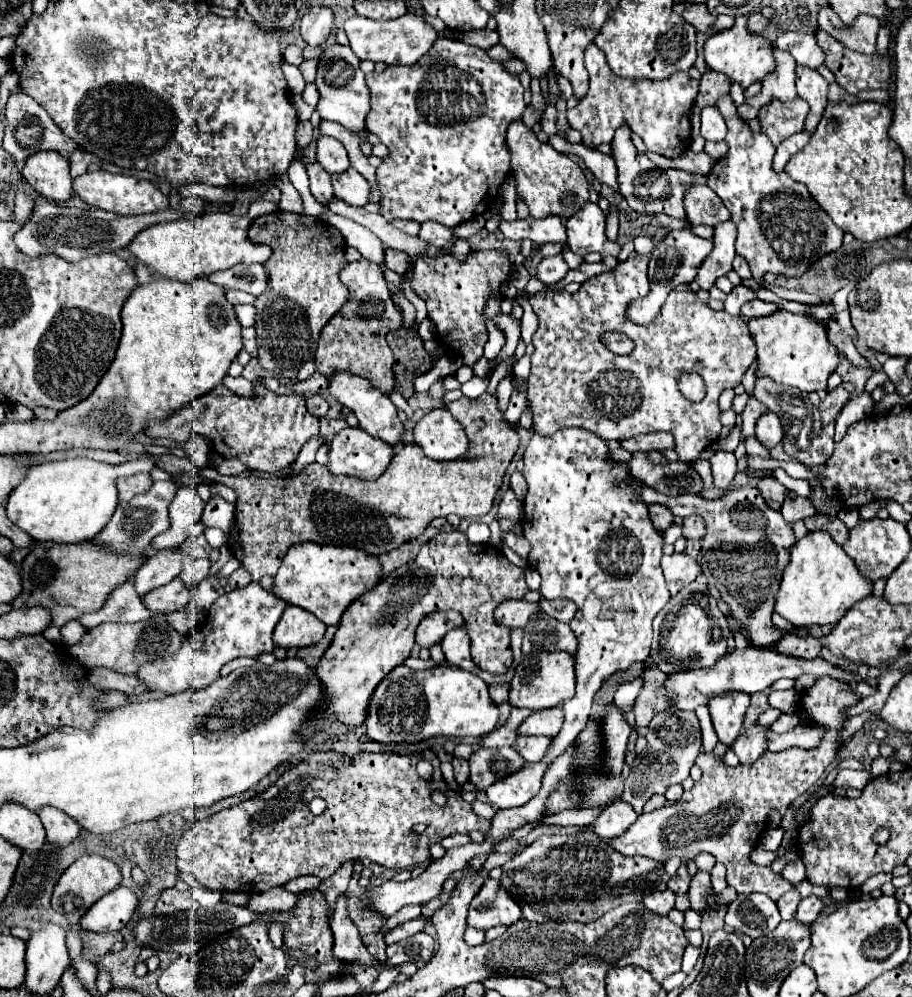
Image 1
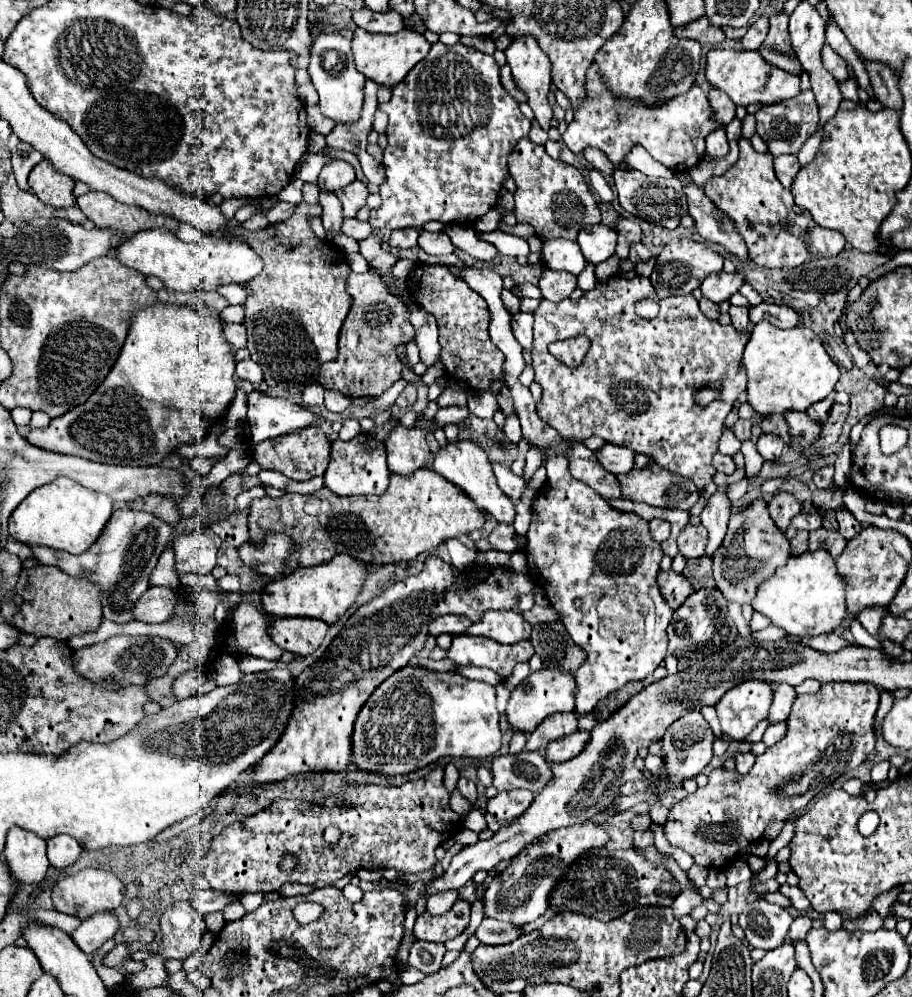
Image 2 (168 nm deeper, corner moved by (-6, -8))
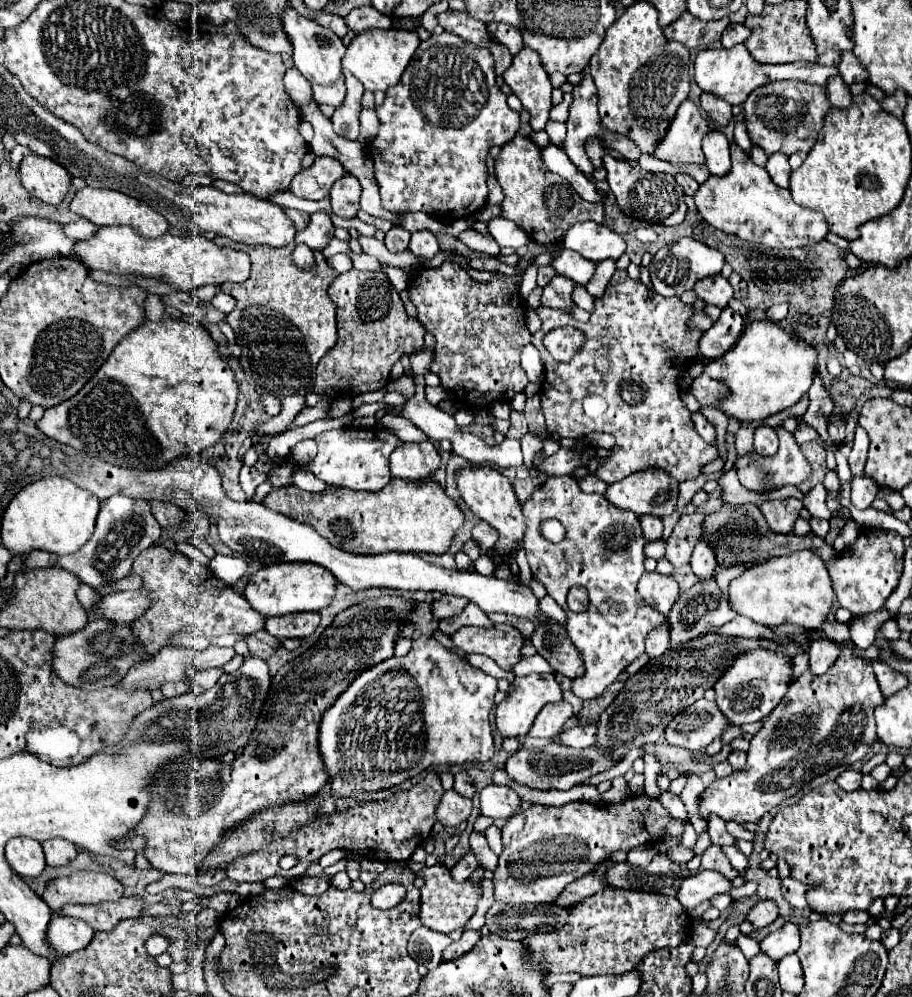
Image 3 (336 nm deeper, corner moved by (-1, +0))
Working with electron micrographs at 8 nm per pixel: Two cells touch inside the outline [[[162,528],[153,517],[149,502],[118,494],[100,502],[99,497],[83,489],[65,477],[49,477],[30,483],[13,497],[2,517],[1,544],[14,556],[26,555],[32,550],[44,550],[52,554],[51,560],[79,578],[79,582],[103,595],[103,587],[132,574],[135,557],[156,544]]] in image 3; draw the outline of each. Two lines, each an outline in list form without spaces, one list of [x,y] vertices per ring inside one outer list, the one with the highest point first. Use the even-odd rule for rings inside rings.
[[[49,477],[30,483],[13,497],[2,517],[1,544],[14,556],[32,550],[67,555],[81,549],[94,533],[100,511],[99,497],[65,477]]]
[[[118,494],[101,502],[98,520],[91,539],[75,553],[54,554],[54,564],[70,571],[79,578],[79,582],[103,595],[103,587],[113,587],[114,583],[132,574],[135,557],[156,544],[162,534],[162,528],[153,517],[149,502]]]

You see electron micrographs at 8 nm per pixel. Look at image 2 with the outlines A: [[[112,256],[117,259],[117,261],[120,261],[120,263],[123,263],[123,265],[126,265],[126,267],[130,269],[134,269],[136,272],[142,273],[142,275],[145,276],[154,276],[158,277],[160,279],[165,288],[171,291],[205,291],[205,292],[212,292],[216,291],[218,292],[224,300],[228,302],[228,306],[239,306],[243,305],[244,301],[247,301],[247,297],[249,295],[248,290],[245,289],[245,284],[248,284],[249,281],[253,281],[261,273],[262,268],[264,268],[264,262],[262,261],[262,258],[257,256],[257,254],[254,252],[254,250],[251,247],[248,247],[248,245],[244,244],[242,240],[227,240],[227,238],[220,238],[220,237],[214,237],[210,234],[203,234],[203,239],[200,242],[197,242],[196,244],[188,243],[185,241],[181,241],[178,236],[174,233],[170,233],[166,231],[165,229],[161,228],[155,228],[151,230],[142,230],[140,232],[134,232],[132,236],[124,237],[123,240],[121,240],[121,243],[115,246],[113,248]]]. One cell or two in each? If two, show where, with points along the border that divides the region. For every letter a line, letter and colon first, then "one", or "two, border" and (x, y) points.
A: two, border (244, 284), (235, 282), (221, 284), (216, 290)

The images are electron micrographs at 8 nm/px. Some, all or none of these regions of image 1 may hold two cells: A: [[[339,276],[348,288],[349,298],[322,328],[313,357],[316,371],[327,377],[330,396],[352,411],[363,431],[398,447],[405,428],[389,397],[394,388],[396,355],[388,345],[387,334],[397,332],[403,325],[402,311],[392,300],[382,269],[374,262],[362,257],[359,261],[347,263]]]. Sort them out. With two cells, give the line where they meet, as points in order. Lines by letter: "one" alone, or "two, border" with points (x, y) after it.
A: two, border (327, 377), (339, 370), (352, 372), (363, 376), (373, 386), (388, 394)

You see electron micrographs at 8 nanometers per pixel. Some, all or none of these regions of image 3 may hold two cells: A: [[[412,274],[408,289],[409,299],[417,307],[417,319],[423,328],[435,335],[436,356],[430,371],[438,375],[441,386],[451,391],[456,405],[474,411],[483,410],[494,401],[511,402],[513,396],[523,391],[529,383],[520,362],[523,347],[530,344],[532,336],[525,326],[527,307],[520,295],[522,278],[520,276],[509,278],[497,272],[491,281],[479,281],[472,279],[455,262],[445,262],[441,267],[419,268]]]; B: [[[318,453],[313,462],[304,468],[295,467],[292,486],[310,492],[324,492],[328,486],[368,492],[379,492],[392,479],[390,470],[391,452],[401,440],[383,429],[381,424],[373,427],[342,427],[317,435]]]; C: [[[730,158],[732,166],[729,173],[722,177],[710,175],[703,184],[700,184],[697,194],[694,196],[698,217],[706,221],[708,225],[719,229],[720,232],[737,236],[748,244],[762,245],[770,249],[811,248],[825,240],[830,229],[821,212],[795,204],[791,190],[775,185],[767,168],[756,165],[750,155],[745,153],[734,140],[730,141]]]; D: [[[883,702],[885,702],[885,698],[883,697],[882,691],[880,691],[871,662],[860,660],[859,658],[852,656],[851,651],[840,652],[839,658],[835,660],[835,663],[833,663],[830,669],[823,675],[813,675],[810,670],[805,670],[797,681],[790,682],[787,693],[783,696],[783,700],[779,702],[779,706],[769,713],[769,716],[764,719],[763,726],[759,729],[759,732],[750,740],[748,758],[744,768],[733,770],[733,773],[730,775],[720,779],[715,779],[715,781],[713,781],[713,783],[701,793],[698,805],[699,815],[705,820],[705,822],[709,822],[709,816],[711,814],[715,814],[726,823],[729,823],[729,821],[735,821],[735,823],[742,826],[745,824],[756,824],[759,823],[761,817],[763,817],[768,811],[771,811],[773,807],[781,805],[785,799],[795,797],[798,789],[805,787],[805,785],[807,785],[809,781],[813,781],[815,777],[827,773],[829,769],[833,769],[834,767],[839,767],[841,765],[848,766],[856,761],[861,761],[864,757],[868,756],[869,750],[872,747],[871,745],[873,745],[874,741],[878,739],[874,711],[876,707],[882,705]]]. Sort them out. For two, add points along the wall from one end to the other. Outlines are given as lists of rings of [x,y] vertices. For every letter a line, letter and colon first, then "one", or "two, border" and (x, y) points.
A: one
B: two, border (303, 468), (308, 469), (328, 485)
C: one
D: one

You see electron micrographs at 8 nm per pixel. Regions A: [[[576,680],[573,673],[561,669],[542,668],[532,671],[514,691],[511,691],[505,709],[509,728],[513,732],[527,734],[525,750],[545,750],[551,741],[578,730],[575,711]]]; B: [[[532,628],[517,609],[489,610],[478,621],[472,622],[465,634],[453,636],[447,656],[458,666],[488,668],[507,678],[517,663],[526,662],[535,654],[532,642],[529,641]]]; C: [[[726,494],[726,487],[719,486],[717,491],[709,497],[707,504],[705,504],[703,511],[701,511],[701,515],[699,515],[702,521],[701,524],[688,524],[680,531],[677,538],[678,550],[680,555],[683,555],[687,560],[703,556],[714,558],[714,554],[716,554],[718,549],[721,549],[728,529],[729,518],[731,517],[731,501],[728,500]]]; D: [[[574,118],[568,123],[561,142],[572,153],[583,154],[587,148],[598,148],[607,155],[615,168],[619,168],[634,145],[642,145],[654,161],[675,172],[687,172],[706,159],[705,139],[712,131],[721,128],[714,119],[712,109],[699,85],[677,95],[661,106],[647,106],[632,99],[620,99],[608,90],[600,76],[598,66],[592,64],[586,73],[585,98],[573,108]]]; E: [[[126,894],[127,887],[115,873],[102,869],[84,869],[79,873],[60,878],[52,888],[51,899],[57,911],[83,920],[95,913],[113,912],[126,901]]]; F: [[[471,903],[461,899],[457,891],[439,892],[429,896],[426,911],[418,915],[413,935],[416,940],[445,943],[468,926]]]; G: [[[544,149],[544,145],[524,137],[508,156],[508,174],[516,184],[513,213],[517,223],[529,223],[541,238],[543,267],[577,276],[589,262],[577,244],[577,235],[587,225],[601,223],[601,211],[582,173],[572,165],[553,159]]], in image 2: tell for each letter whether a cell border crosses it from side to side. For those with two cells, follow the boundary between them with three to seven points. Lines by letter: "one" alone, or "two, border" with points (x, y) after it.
A: two, border (573, 712), (559, 711), (548, 715), (533, 731), (527, 734)
B: two, border (465, 634), (487, 636), (506, 644), (522, 639), (528, 640)
C: two, border (700, 524), (706, 530), (707, 536), (704, 547), (705, 555)
D: one
E: one
F: two, border (459, 898), (441, 914), (432, 914), (426, 910)
G: two, border (541, 238), (554, 239), (562, 237), (576, 240)

